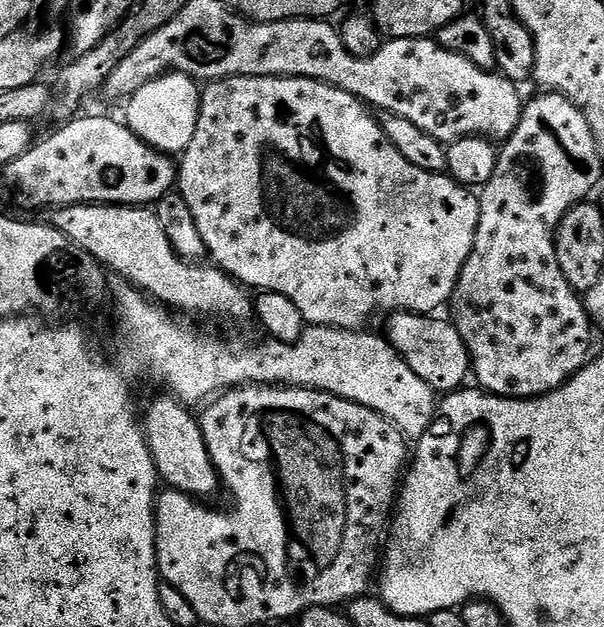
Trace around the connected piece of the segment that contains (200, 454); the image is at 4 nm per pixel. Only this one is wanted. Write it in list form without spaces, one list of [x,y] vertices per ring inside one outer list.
[[[167,393],[161,396],[161,399],[154,400],[149,405],[148,412],[145,415],[143,412],[142,415],[144,440],[150,449],[157,476],[165,488],[181,491],[184,495],[191,495],[200,501],[208,501],[216,490],[221,490],[222,484],[206,449],[199,418],[195,414],[192,416],[188,412],[191,410],[179,399]]]

